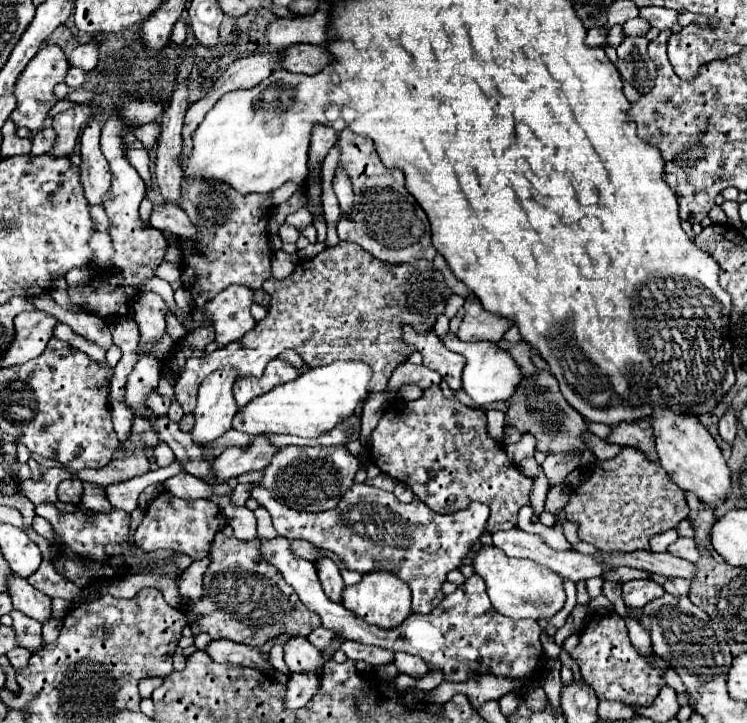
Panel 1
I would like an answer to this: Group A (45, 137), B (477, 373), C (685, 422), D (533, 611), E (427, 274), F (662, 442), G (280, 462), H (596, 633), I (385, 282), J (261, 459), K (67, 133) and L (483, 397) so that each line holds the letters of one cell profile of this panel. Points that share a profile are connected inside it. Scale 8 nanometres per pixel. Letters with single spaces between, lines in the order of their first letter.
A
B L
C F
D
E I
G
H
J
K

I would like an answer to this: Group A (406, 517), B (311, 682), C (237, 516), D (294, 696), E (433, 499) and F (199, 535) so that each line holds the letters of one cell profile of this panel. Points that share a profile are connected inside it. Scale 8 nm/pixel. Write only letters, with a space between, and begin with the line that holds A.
A
B D
C
E
F

